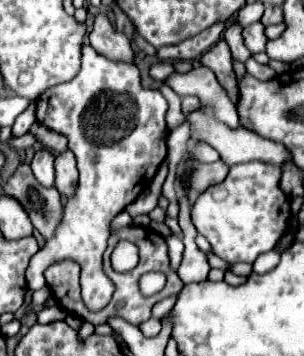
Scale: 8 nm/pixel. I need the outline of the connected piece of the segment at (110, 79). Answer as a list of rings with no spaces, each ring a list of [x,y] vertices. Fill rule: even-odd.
[[[85,42],[81,48],[81,70],[77,72],[77,76],[69,82],[47,88],[37,98],[37,122],[69,138],[69,150],[77,158],[79,184],[75,188],[75,196],[71,196],[71,200],[67,200],[65,204],[65,214],[59,224],[59,230],[55,232],[51,242],[47,242],[43,250],[39,250],[29,262],[29,268],[27,268],[29,290],[39,290],[45,286],[43,272],[49,264],[61,258],[71,258],[79,262],[81,272],[83,272],[81,296],[83,296],[85,306],[91,312],[99,312],[109,304],[115,292],[115,284],[103,272],[103,252],[109,240],[109,224],[121,210],[125,210],[127,204],[131,204],[149,186],[159,164],[167,156],[169,132],[165,124],[165,114],[167,114],[167,100],[161,96],[161,92],[151,90],[151,88],[145,90],[141,86],[141,74],[135,64],[111,60],[99,54],[95,48],[91,48],[89,42]]]

